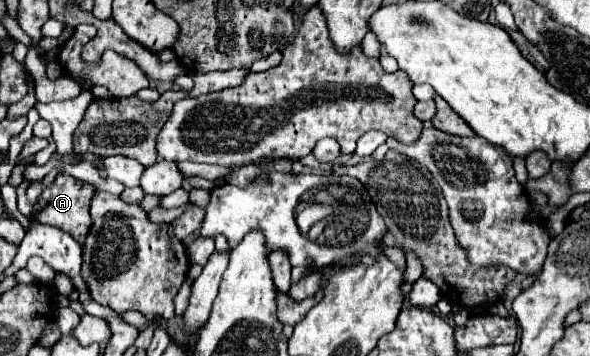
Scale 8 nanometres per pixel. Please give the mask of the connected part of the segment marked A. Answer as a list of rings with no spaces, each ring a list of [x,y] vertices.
[[[69,174],[61,176],[61,180],[53,180],[37,198],[37,204],[33,206],[33,220],[39,224],[49,224],[55,228],[65,230],[67,234],[71,234],[79,244],[85,242],[87,232],[91,228],[91,216],[89,216],[89,204],[93,200],[95,194],[95,184],[77,180]]]

